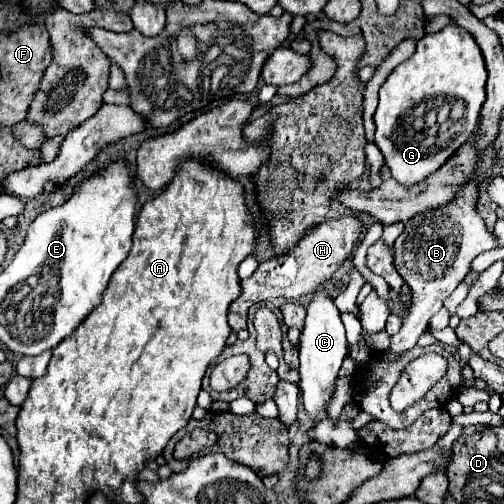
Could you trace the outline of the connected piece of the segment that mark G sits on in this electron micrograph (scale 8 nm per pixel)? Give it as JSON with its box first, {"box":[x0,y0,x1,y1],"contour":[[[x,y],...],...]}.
{"box":[375,26,487,186],"contour":[[[445,26],[443,30],[435,34],[425,34],[417,42],[415,54],[401,62],[389,78],[383,82],[379,90],[379,106],[375,110],[375,144],[385,156],[385,164],[391,170],[391,176],[403,184],[413,186],[425,180],[429,174],[433,174],[457,148],[461,148],[465,142],[469,142],[473,130],[479,124],[481,106],[485,102],[485,82],[487,82],[487,70],[483,64],[481,50],[477,48],[477,42],[469,32],[465,32],[461,26]]]}

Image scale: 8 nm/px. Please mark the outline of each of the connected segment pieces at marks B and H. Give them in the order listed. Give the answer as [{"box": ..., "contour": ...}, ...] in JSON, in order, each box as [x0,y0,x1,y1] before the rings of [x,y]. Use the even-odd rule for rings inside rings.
[{"box":[387,176,497,362],"contour":[[[471,176],[471,180],[467,180],[461,186],[461,192],[457,198],[453,198],[449,204],[441,208],[433,208],[429,212],[423,212],[421,216],[413,216],[413,220],[407,220],[403,234],[395,240],[393,264],[399,276],[405,280],[405,284],[413,292],[413,304],[403,320],[401,330],[391,336],[391,346],[387,352],[389,362],[395,360],[401,352],[417,344],[417,338],[429,326],[431,316],[439,312],[439,308],[443,306],[443,300],[467,276],[473,258],[497,246],[497,240],[487,230],[483,218],[477,212],[477,200],[479,200],[477,176]]]},{"box":[229,216,363,332],"contour":[[[345,216],[345,218],[339,218],[339,220],[323,222],[315,228],[311,228],[299,240],[297,248],[293,248],[291,252],[279,254],[279,256],[273,256],[273,258],[261,262],[261,266],[255,270],[255,274],[251,278],[243,280],[245,290],[229,308],[231,330],[239,332],[239,330],[247,328],[247,310],[257,302],[277,300],[277,298],[295,300],[299,296],[305,296],[305,294],[321,288],[321,284],[325,280],[329,280],[331,274],[339,268],[339,264],[351,254],[353,246],[357,244],[357,240],[361,236],[361,228],[363,228],[363,224],[355,216]]]}]

